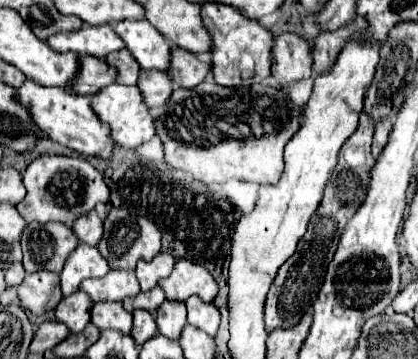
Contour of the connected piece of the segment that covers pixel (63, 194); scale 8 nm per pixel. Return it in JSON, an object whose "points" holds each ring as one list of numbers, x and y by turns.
{"points":[[41,155,27,167,23,181,27,187,27,195,17,205,17,211,27,223,73,223,77,217,87,215,97,203,109,201,109,187,103,175,83,157]]}

